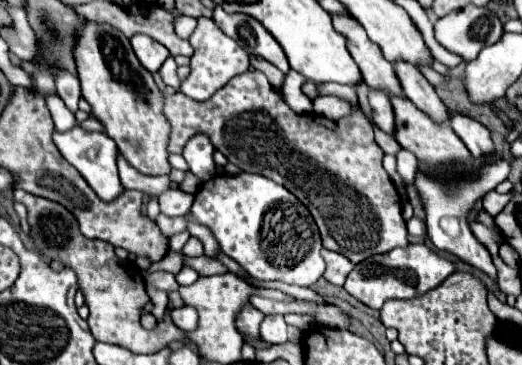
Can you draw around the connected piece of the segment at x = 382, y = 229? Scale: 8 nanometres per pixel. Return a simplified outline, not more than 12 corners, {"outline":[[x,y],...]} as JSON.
{"outline":[[260,70],[166,96],[170,152],[196,132],[286,186],[322,246],[406,248],[402,198],[354,88],[296,114]]}

